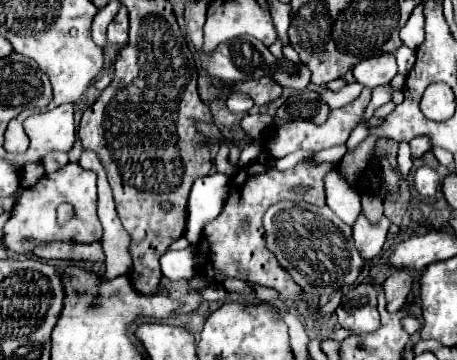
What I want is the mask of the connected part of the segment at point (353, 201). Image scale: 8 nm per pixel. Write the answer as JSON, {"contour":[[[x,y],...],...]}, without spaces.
{"contour":[[[330,172],[326,176],[326,198],[328,198],[328,206],[350,226],[356,222],[356,218],[362,212],[358,190],[336,172]]]}

